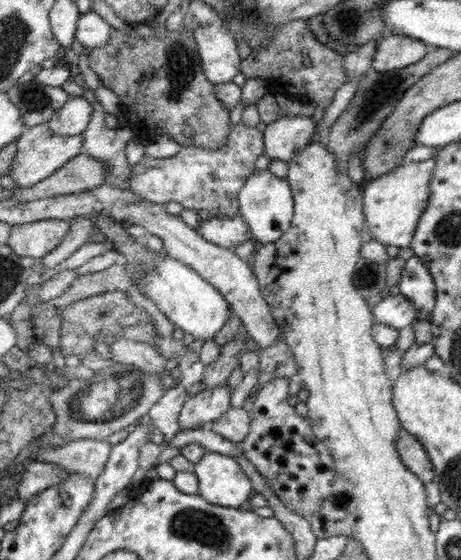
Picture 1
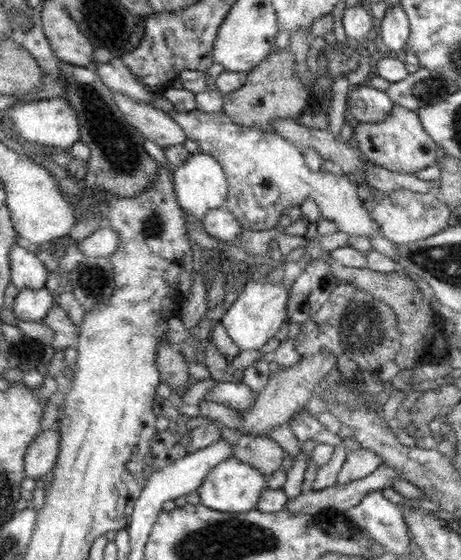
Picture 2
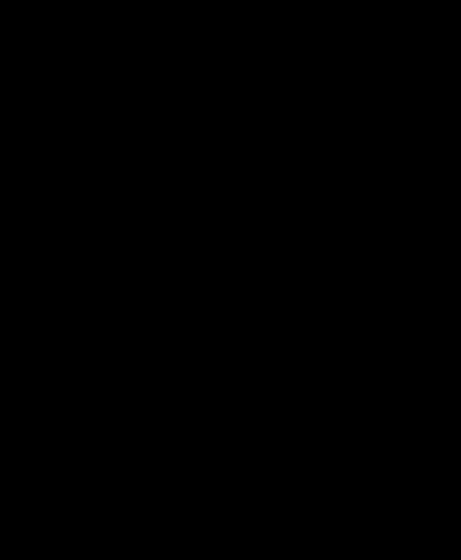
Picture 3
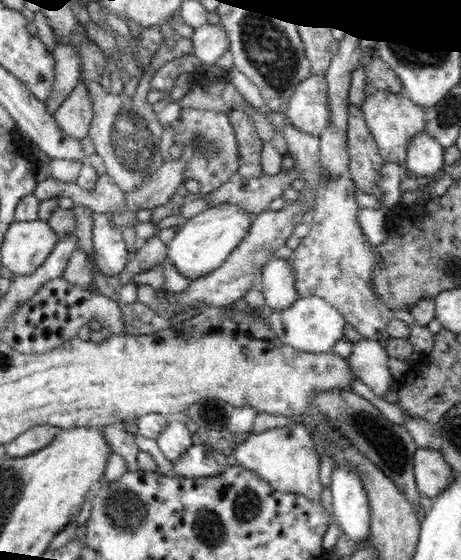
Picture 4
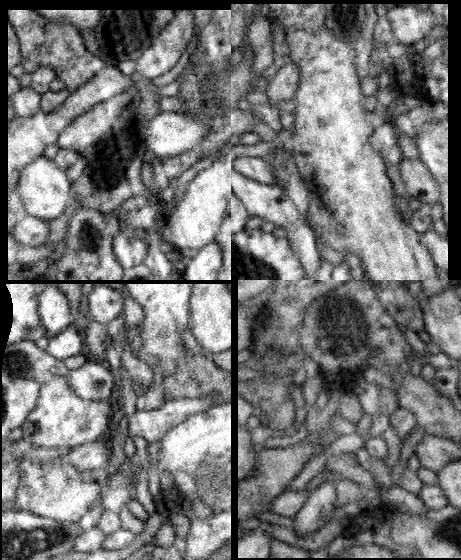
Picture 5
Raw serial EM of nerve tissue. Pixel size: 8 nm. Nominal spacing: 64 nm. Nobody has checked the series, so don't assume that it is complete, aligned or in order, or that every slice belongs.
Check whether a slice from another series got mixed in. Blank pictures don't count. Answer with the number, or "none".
none

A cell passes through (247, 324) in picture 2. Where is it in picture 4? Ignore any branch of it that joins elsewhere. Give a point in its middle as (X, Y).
(199, 247)

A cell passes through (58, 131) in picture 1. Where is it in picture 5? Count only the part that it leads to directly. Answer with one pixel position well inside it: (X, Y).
(93, 382)

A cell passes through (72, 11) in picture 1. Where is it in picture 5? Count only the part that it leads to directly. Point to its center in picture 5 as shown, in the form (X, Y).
(54, 310)

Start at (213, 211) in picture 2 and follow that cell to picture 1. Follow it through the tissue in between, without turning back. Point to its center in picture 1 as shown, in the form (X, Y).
(229, 233)

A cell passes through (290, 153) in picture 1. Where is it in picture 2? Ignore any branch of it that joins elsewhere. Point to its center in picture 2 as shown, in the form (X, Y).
(152, 123)

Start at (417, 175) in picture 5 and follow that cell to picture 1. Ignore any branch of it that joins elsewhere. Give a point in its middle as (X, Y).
(414, 454)

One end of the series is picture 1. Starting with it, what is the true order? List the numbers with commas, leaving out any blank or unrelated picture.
1, 4, 2, 5

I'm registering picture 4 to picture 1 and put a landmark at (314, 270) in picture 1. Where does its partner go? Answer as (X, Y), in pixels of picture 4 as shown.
(228, 364)

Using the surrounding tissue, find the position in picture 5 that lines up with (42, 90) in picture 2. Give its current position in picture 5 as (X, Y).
(189, 106)

